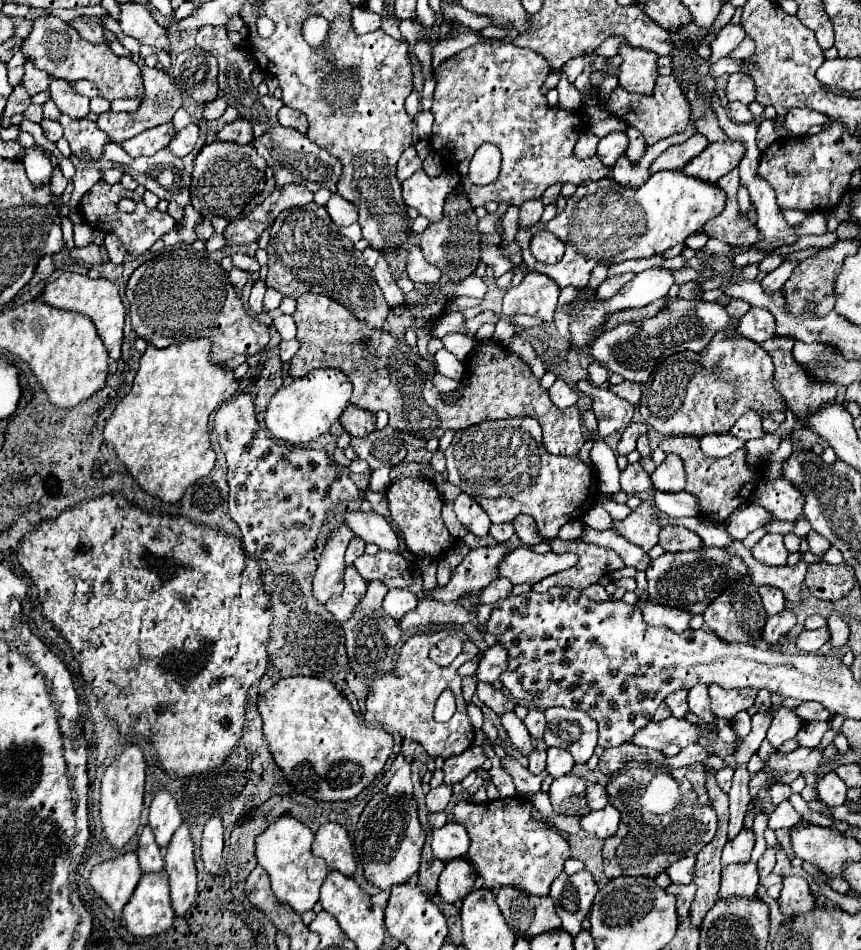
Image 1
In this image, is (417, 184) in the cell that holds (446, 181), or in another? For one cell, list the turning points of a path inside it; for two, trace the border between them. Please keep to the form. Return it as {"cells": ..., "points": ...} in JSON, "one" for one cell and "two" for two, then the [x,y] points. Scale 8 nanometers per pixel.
{"cells":"one","points":[[427,184]]}

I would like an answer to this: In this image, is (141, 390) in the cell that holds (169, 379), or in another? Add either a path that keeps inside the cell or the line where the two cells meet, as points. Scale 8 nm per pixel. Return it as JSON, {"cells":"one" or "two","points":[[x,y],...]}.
{"cells":"one","points":[[155,381]]}

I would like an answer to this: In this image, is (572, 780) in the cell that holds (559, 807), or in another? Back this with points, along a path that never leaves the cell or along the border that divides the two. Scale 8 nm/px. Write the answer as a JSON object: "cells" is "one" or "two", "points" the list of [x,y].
{"cells":"one","points":[[557,802]]}

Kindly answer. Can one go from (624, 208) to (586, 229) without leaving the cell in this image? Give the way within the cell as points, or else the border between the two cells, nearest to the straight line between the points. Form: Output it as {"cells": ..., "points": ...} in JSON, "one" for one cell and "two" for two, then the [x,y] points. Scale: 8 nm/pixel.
{"cells":"one","points":[[603,217]]}

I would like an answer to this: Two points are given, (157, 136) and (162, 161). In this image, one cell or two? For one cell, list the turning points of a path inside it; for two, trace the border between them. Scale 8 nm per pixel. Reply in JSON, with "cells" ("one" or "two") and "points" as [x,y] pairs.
{"cells":"two","points":[[121,144],[122,149],[133,158],[152,156],[160,151],[160,149],[168,148]]}

